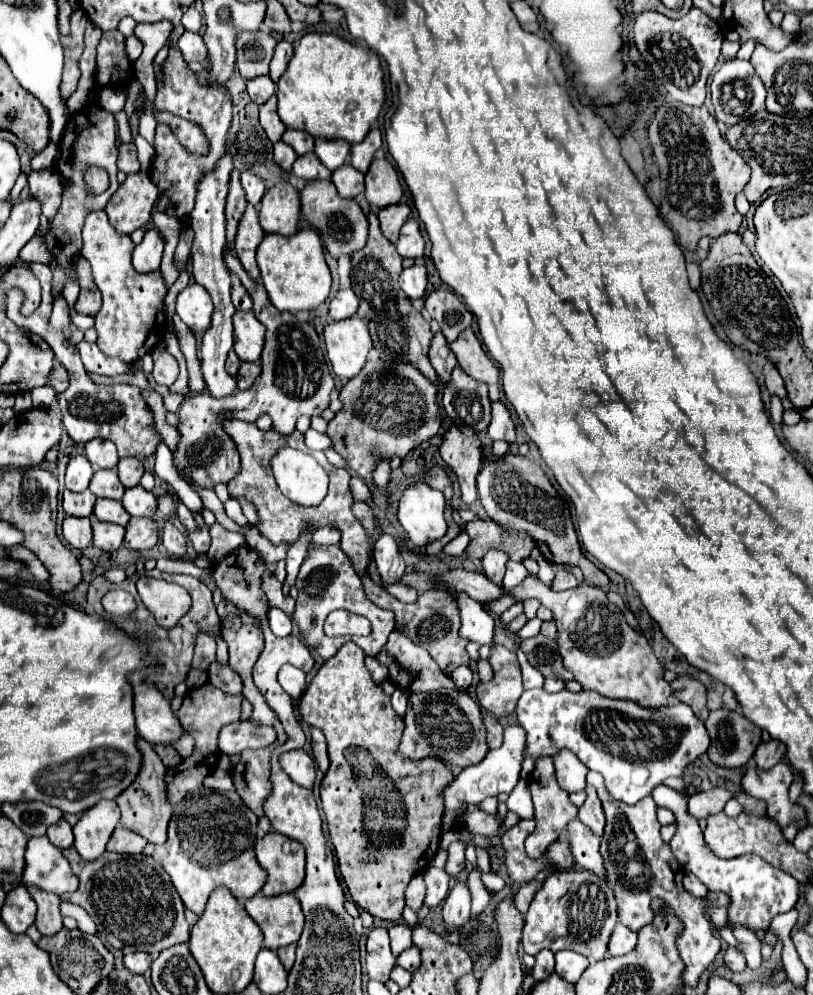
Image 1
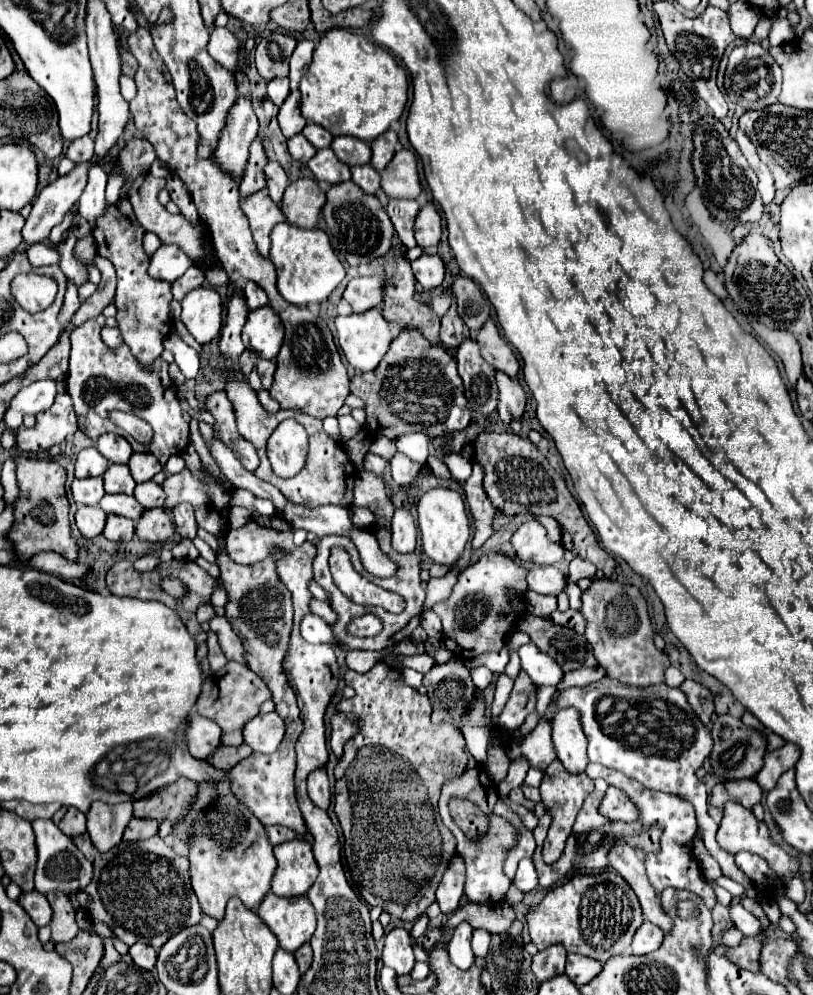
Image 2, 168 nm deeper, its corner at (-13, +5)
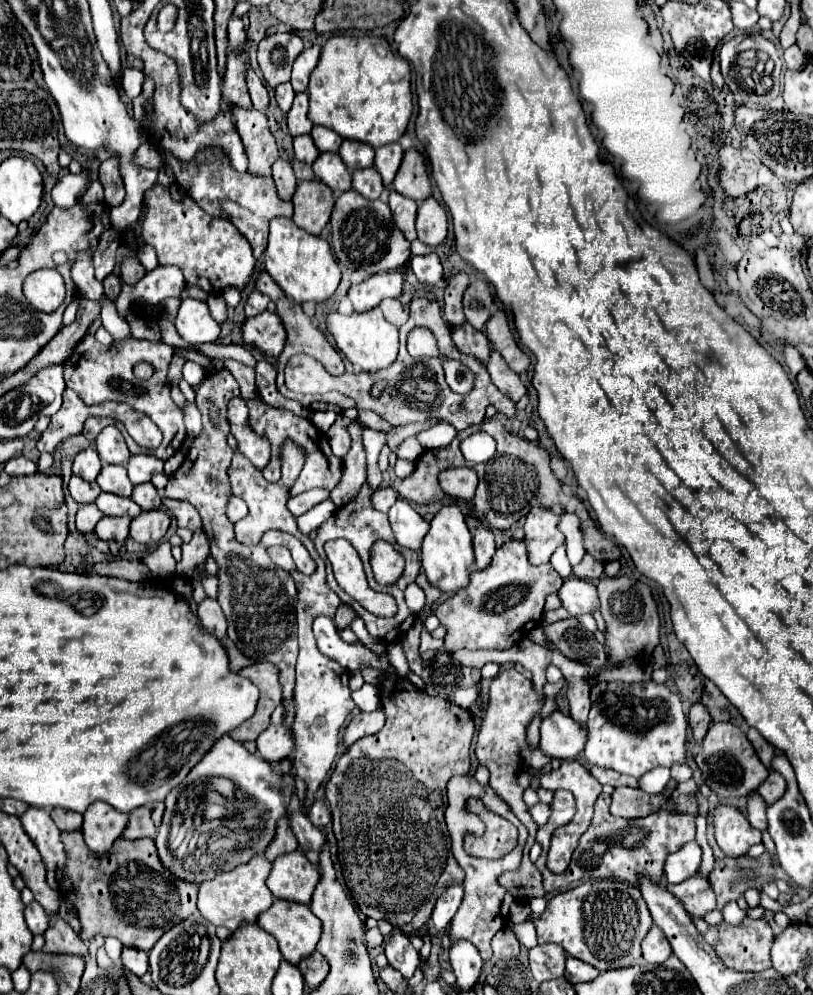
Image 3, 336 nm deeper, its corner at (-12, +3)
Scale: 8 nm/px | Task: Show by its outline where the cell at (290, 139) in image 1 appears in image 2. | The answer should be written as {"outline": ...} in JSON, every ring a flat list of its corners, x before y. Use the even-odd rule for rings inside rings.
{"outline":[[308,123,306,129,302,131,302,135,316,147,316,149,326,149,330,147,330,143,334,141,334,135,330,131,326,131,322,125,316,123]]}

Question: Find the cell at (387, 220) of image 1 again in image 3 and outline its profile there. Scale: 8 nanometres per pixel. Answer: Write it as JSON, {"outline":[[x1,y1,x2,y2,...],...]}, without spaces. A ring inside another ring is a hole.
{"outline":[[395,191,389,195,389,207,393,213,393,221,399,227,399,231,405,235,407,241,415,241,415,213,417,213,417,203,413,199,407,199]]}

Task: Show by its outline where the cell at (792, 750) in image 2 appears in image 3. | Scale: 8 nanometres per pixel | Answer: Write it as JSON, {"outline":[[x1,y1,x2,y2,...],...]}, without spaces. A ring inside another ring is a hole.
{"outline":[[771,771,769,777,757,787,757,793,767,801,767,805,775,803,785,793,785,779,781,773]]}

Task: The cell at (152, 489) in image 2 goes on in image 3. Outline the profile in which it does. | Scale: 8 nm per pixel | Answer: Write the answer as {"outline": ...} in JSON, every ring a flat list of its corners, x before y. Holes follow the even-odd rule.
{"outline":[[145,483,145,485,137,485,133,489,133,497,131,497,143,511,151,511,151,509,159,509,161,507,161,497,157,493,157,489,153,487,153,483]]}

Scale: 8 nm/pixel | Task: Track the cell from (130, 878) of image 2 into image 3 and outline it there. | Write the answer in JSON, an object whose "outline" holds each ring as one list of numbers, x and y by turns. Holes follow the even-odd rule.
{"outline":[[81,831,61,833,61,839,67,851,67,871,61,891,65,891,65,899,71,901,79,915,83,925,81,937,87,939,101,933,117,937,125,947,151,951,165,931,195,913,197,885,181,883,173,873,169,875,157,855,155,839,117,839,111,851,103,855,89,851]]}

